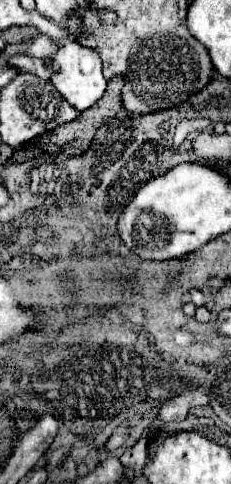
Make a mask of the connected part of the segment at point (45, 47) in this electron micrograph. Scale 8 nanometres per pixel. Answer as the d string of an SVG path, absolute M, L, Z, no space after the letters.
M43 34L37 36L33 42L35 42L35 54L41 58L51 58L57 52L57 44Z

